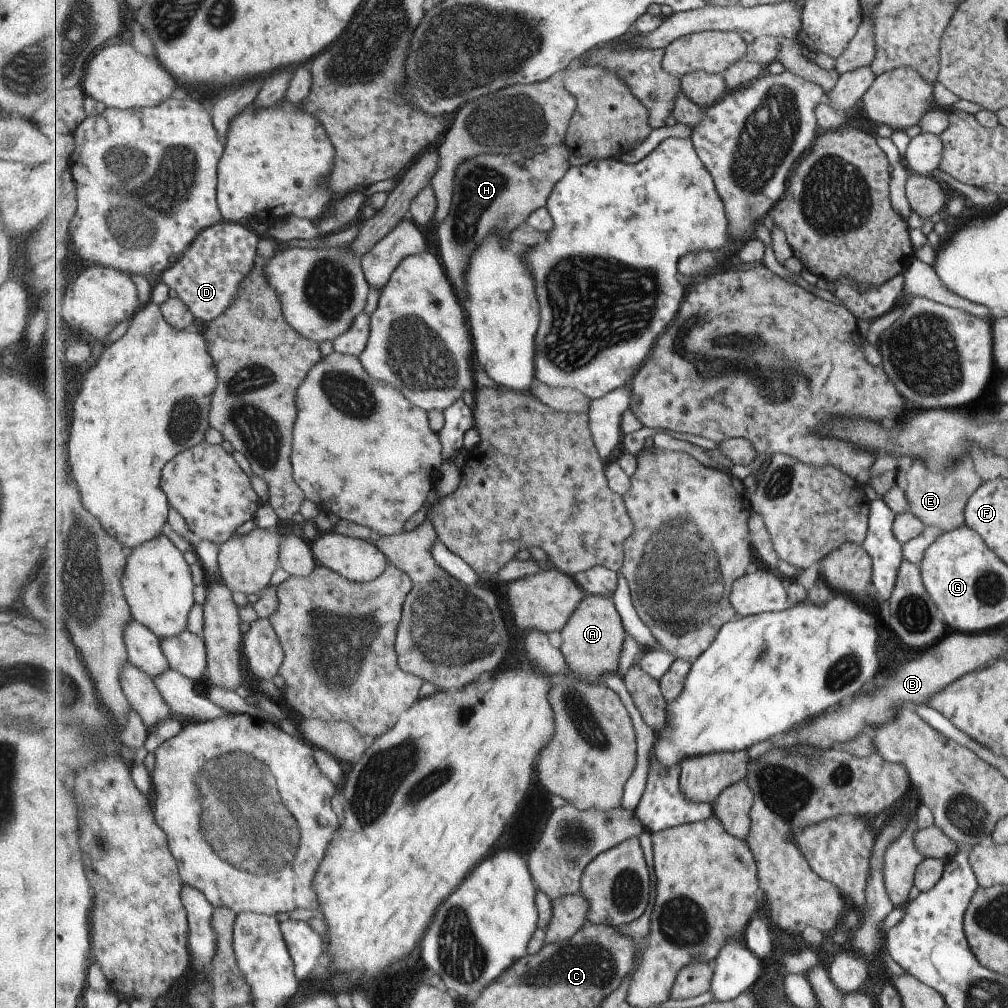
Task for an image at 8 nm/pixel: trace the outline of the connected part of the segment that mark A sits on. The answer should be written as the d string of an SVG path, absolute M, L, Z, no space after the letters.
M587 594L561 634L560 650L567 660L569 670L573 672L571 677L577 676L577 679L599 684L598 678L602 674L617 674L619 656L621 656L626 632L613 598Z

